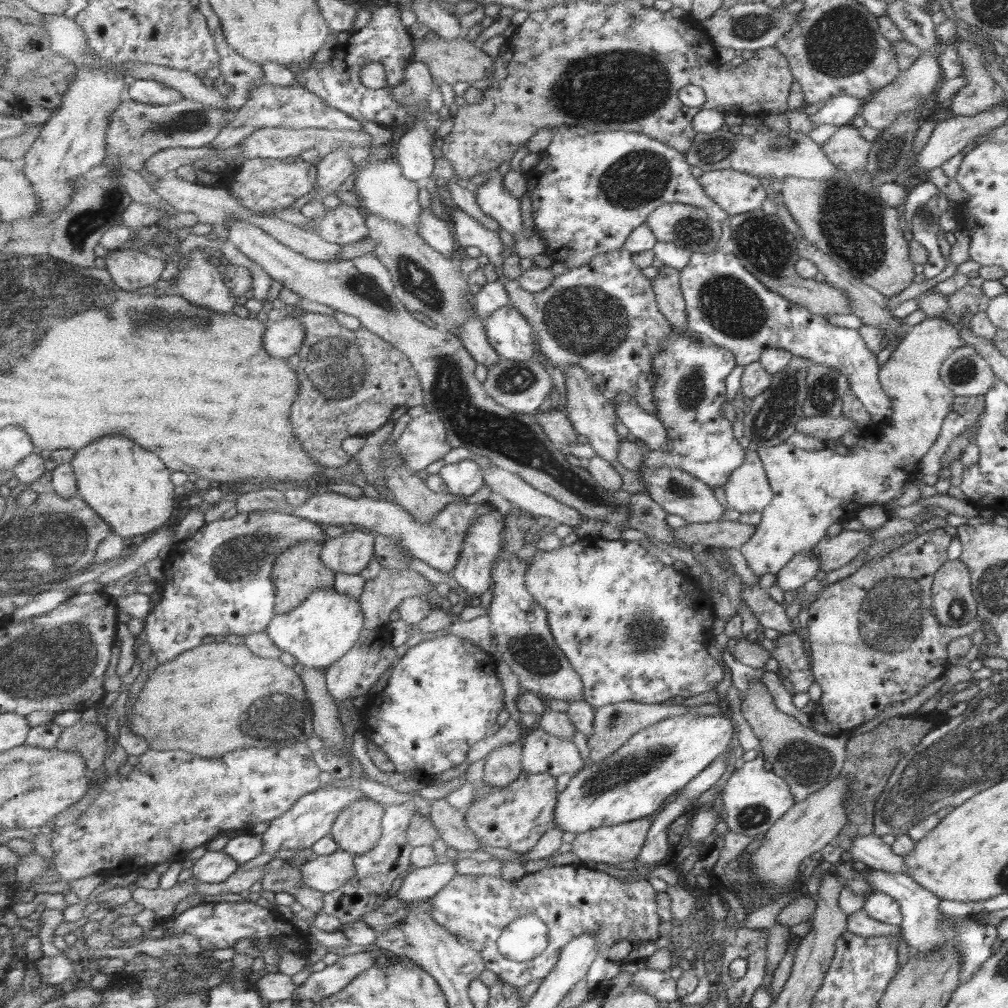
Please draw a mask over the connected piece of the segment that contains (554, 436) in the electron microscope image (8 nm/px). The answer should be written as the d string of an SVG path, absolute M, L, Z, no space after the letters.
M553 407L546 413L537 414L545 431L549 433L550 440L559 443L560 446L566 444L576 444L578 442L579 432L575 424L570 420L566 410L558 410Z

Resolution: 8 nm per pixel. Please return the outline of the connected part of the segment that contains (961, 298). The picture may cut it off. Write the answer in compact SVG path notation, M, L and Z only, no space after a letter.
M966 285L947 298L947 311L943 312L944 320L952 322L956 328L969 328L972 317L979 312L985 312L990 297L984 294L978 286Z

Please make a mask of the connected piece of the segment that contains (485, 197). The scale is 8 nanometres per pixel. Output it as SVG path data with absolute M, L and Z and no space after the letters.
M498 172L487 183L475 188L478 202L488 216L498 220L512 235L524 237L522 200L513 196L504 185L504 176Z

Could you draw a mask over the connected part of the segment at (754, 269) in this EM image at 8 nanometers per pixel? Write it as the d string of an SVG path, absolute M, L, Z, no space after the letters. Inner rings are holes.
M762 210L732 215L730 218L731 240L734 242L734 256L739 257L749 272L760 278L766 288L780 296L802 304L814 314L831 317L834 314L850 314L851 300L848 295L824 281L800 278L795 272L795 263L799 260L797 239L782 224L778 215L769 216Z

